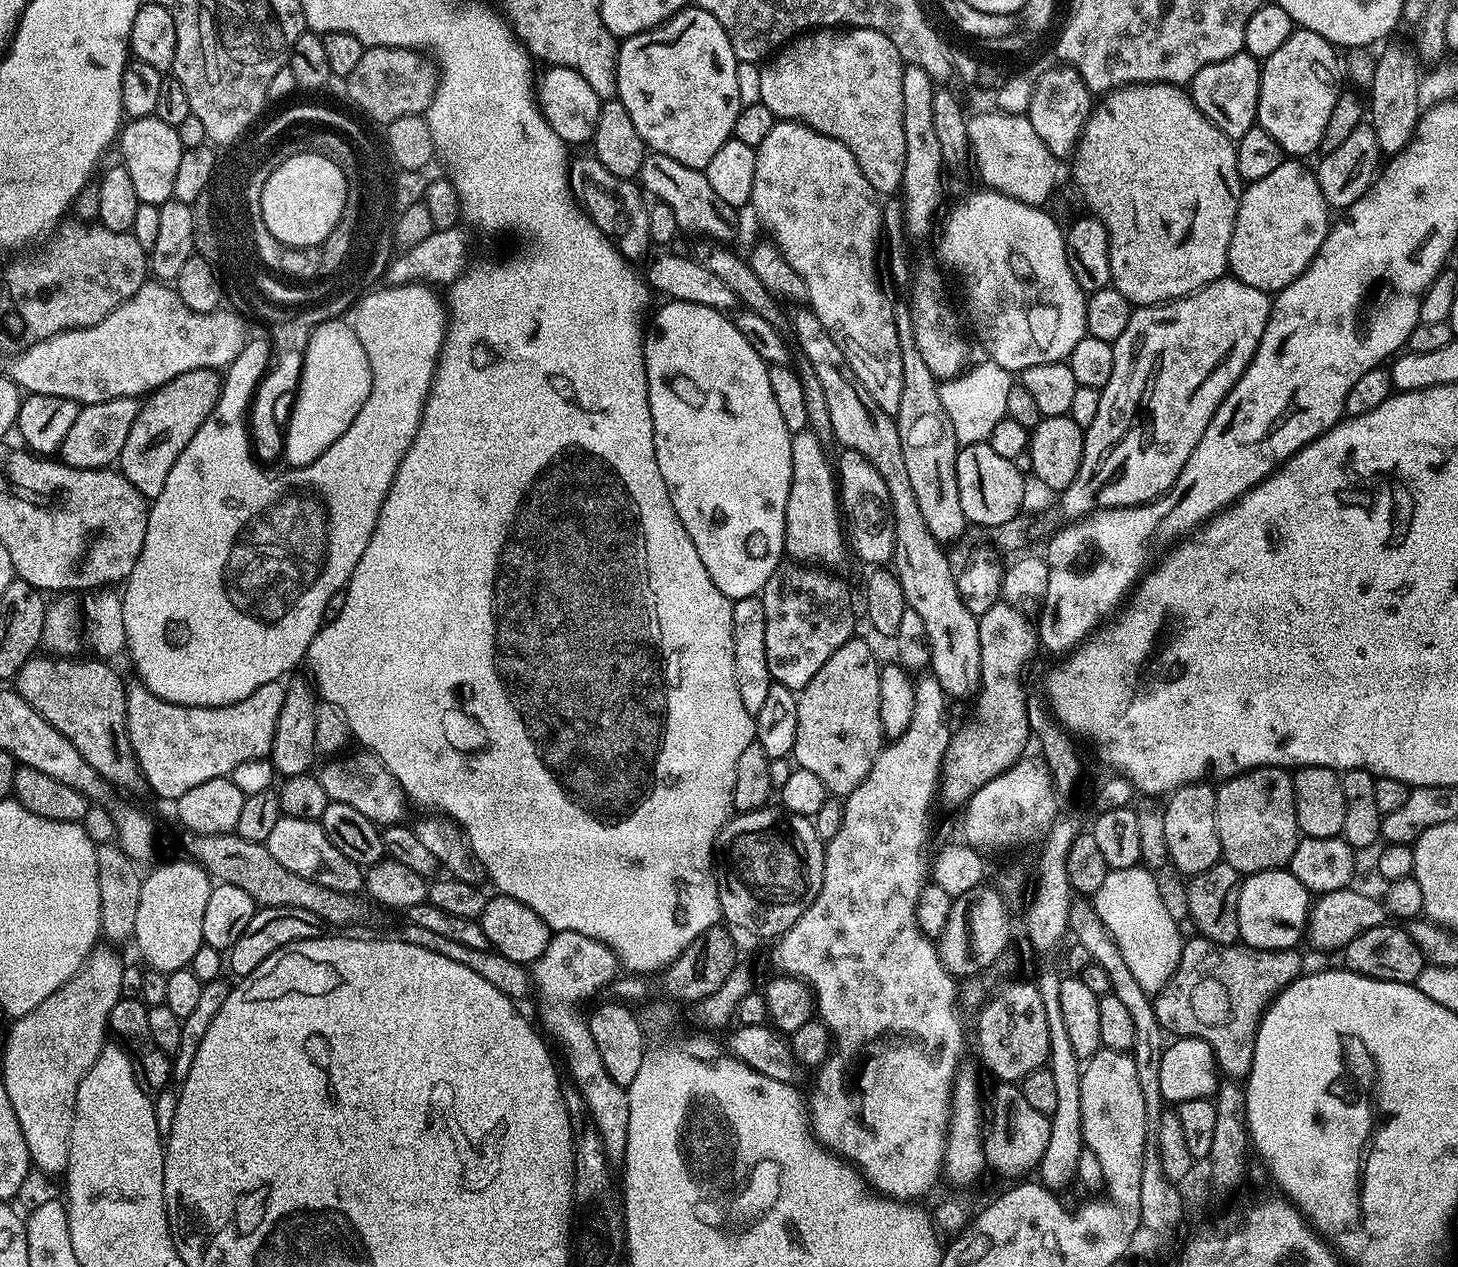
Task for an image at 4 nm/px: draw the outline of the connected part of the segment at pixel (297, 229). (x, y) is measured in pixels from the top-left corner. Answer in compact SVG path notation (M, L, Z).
M305 150L294 157L286 158L270 174L265 189L262 190L262 218L266 222L266 230L270 230L270 234L274 234L278 242L286 242L295 248L314 248L323 244L335 229L343 214L348 192L345 180L340 180L340 176L334 174L333 168L330 167L332 161L330 157L320 155L316 150Z

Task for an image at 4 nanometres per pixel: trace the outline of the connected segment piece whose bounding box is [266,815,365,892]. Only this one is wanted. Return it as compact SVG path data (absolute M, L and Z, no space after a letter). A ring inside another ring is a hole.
M281 815L266 843L278 866L286 866L286 870L294 870L294 874L301 878L318 882L318 886L330 886L330 890L343 892L360 892L365 887L365 873L361 865L350 862L350 858L346 858L346 854L342 854L342 850L338 850L330 838L326 838L317 821Z

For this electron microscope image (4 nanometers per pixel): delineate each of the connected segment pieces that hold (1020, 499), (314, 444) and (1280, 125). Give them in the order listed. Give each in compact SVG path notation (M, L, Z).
M987 442L983 444L966 444L959 449L957 454L957 484L958 497L961 498L962 512L969 525L978 527L983 530L989 530L1007 522L1010 518L1021 515L1024 504L1024 480L1026 480L1025 473L1016 469L1015 460L1007 460L1002 458L1002 454L998 454L988 445Z
M337 318L315 327L304 351L300 383L294 406L284 428L283 459L293 468L316 461L349 428L373 386L369 356L354 334L351 323Z
M1297 27L1290 38L1263 61L1257 125L1265 128L1289 157L1308 158L1304 156L1319 149L1334 102L1340 97L1340 74L1342 78L1342 56L1336 45L1322 38L1322 34Z

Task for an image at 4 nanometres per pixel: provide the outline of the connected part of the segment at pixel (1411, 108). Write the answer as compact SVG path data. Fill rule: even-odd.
M1389 43L1384 53L1375 57L1376 65L1372 85L1367 87L1367 94L1372 97L1366 100L1366 108L1370 113L1370 123L1376 137L1381 153L1385 157L1391 158L1397 152L1403 150L1412 140L1412 134L1416 130L1416 122L1420 119L1422 111L1418 102L1418 90L1421 69L1416 69L1418 65L1417 57L1411 47L1403 48L1400 44Z

